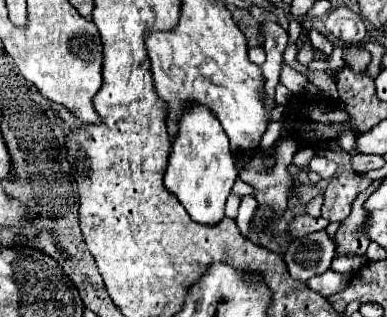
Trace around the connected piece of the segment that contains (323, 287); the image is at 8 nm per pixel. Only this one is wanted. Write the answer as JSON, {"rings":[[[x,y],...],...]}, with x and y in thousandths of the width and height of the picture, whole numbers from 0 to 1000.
{"rings":[[[845,849],[840,861],[814,868],[793,886],[793,899],[824,918],[835,937],[850,937],[850,924],[871,924],[871,912],[891,912],[891,893],[902,893],[902,868],[871,861],[860,849]]]}

